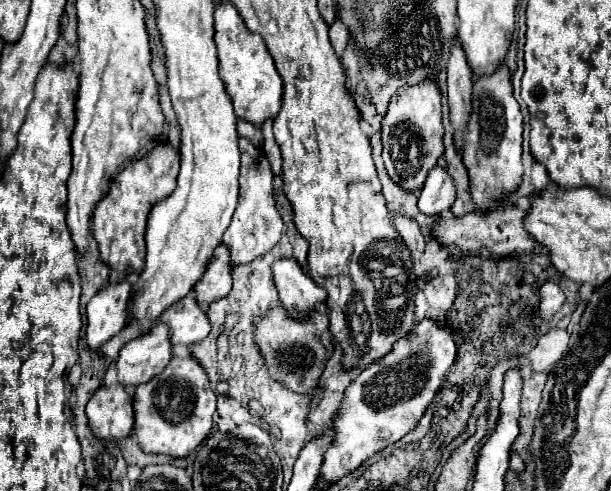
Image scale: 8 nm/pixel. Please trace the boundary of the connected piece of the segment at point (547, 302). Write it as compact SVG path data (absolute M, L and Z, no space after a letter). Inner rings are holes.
M548 280L540 286L538 314L542 320L552 320L552 316L562 308L564 302L566 302L566 296L564 296L564 290L560 288L560 284Z

